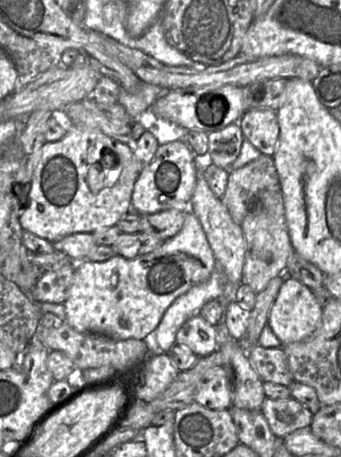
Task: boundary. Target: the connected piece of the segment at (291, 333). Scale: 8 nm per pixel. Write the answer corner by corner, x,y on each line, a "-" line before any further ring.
286,275
270,307
267,324
286,345
313,335
320,326
322,312
312,290

